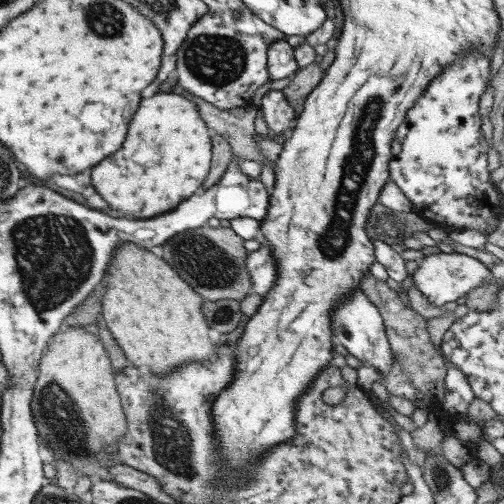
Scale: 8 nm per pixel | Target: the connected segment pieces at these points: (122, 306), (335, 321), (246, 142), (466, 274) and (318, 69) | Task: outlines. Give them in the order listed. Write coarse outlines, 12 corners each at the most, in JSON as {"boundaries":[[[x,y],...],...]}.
{"boundaries":[[[118,248],[102,314],[152,374],[216,360],[203,298],[162,258]],[[362,290],[332,312],[332,332],[366,368],[390,372],[384,320]],[[186,91],[206,126],[228,140],[235,157],[260,165],[274,162],[258,154],[249,105],[220,110]],[[461,253],[418,261],[412,274],[428,302],[442,306],[493,280],[491,261]],[[318,63],[299,67],[282,90],[294,107],[294,120],[306,97],[322,81]]]}

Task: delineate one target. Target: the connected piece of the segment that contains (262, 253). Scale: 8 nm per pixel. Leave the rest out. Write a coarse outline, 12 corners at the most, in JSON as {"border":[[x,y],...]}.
{"border":[[260,243],[248,252],[250,292],[265,297],[278,279],[276,260]]}

